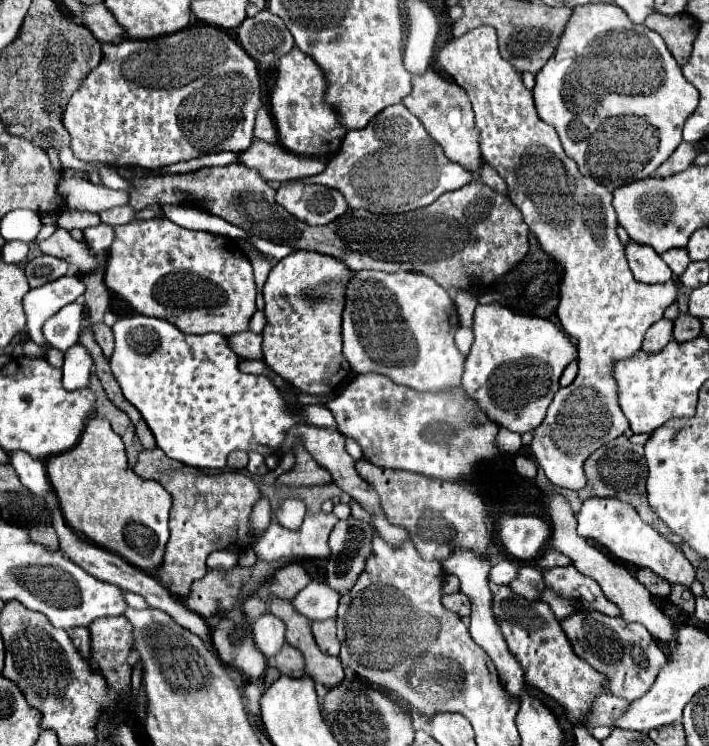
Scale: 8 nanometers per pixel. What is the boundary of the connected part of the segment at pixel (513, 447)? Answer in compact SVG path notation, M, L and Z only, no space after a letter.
M499 427L499 433L495 437L495 445L503 451L503 453L509 453L509 455L515 455L519 453L521 449L521 435L505 429L505 427Z

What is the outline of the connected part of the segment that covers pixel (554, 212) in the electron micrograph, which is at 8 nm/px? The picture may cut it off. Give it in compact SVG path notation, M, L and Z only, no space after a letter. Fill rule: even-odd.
M483 25L447 41L447 45L437 53L437 67L451 75L453 81L467 91L475 111L475 125L481 129L481 153L485 163L489 163L489 167L493 167L509 185L509 197L523 213L523 219L537 237L541 251L563 265L557 317L563 331L577 339L579 373L571 385L561 387L555 393L545 421L533 431L529 449L555 487L577 491L585 485L583 461L601 445L623 435L629 427L617 401L613 363L629 359L637 353L637 349L641 349L645 331L663 317L663 311L675 301L677 289L673 281L663 285L645 285L633 279L625 261L625 247L617 237L617 217L611 205L611 191L605 185L595 183L591 177L581 175L575 161L565 155L555 129L537 117L531 91L523 85L521 75L511 67L511 63L499 55L497 33L493 27Z

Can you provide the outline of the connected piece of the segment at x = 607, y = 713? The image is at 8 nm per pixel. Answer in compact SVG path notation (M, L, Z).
M601 695L593 703L593 711L587 715L587 727L597 727L597 725L607 725L613 729L613 721L629 709L629 701L615 697L615 695Z

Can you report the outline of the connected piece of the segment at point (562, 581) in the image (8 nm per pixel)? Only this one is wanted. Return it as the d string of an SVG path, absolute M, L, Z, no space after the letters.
M573 565L553 567L549 571L543 571L543 579L545 579L545 591L541 593L541 601L551 605L557 619L563 619L563 617L571 615L573 613L571 609L597 609L597 611L601 611L605 615L611 615L611 617L621 615L619 607L603 595L601 587L593 579L581 575Z

